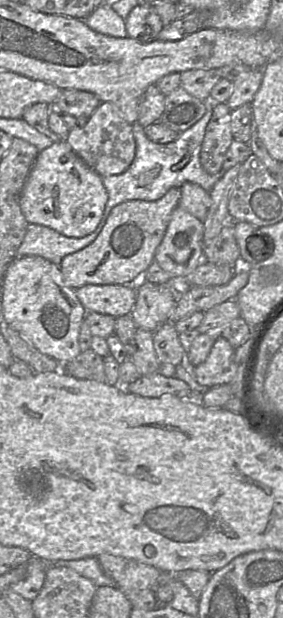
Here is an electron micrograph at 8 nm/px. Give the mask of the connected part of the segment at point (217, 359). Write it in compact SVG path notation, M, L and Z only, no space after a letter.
M218 338L207 359L191 370L196 381L209 389L229 384L237 373L235 348L226 339Z

